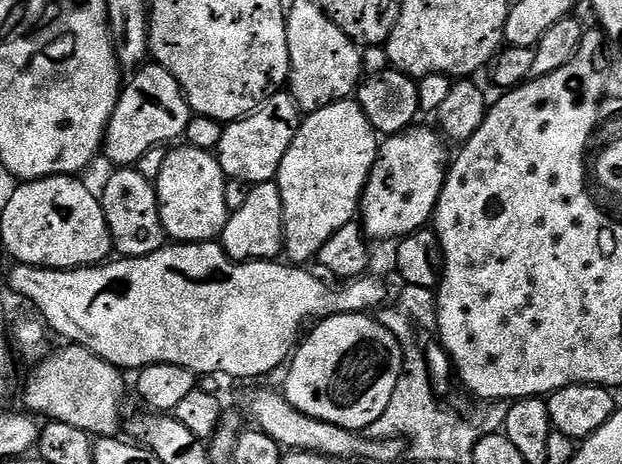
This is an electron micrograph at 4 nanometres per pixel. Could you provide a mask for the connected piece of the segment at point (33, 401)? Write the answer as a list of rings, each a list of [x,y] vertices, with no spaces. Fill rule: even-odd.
[[[69,343],[66,346],[39,362],[37,370],[30,375],[29,394],[25,397],[28,408],[34,414],[46,413],[46,418],[71,423],[98,438],[116,434],[121,425],[121,408],[125,405],[122,370],[107,364],[86,345]]]

